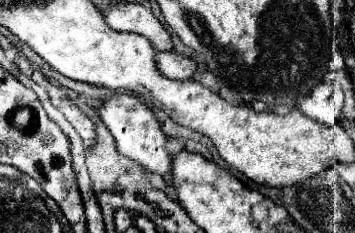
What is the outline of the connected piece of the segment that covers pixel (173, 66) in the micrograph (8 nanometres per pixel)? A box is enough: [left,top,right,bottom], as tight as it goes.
[156,52,196,80]

